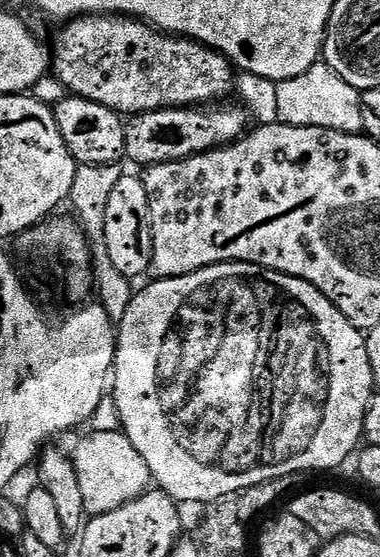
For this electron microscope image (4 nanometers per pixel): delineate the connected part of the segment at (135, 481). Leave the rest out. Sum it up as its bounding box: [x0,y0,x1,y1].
[74,431,152,515]

